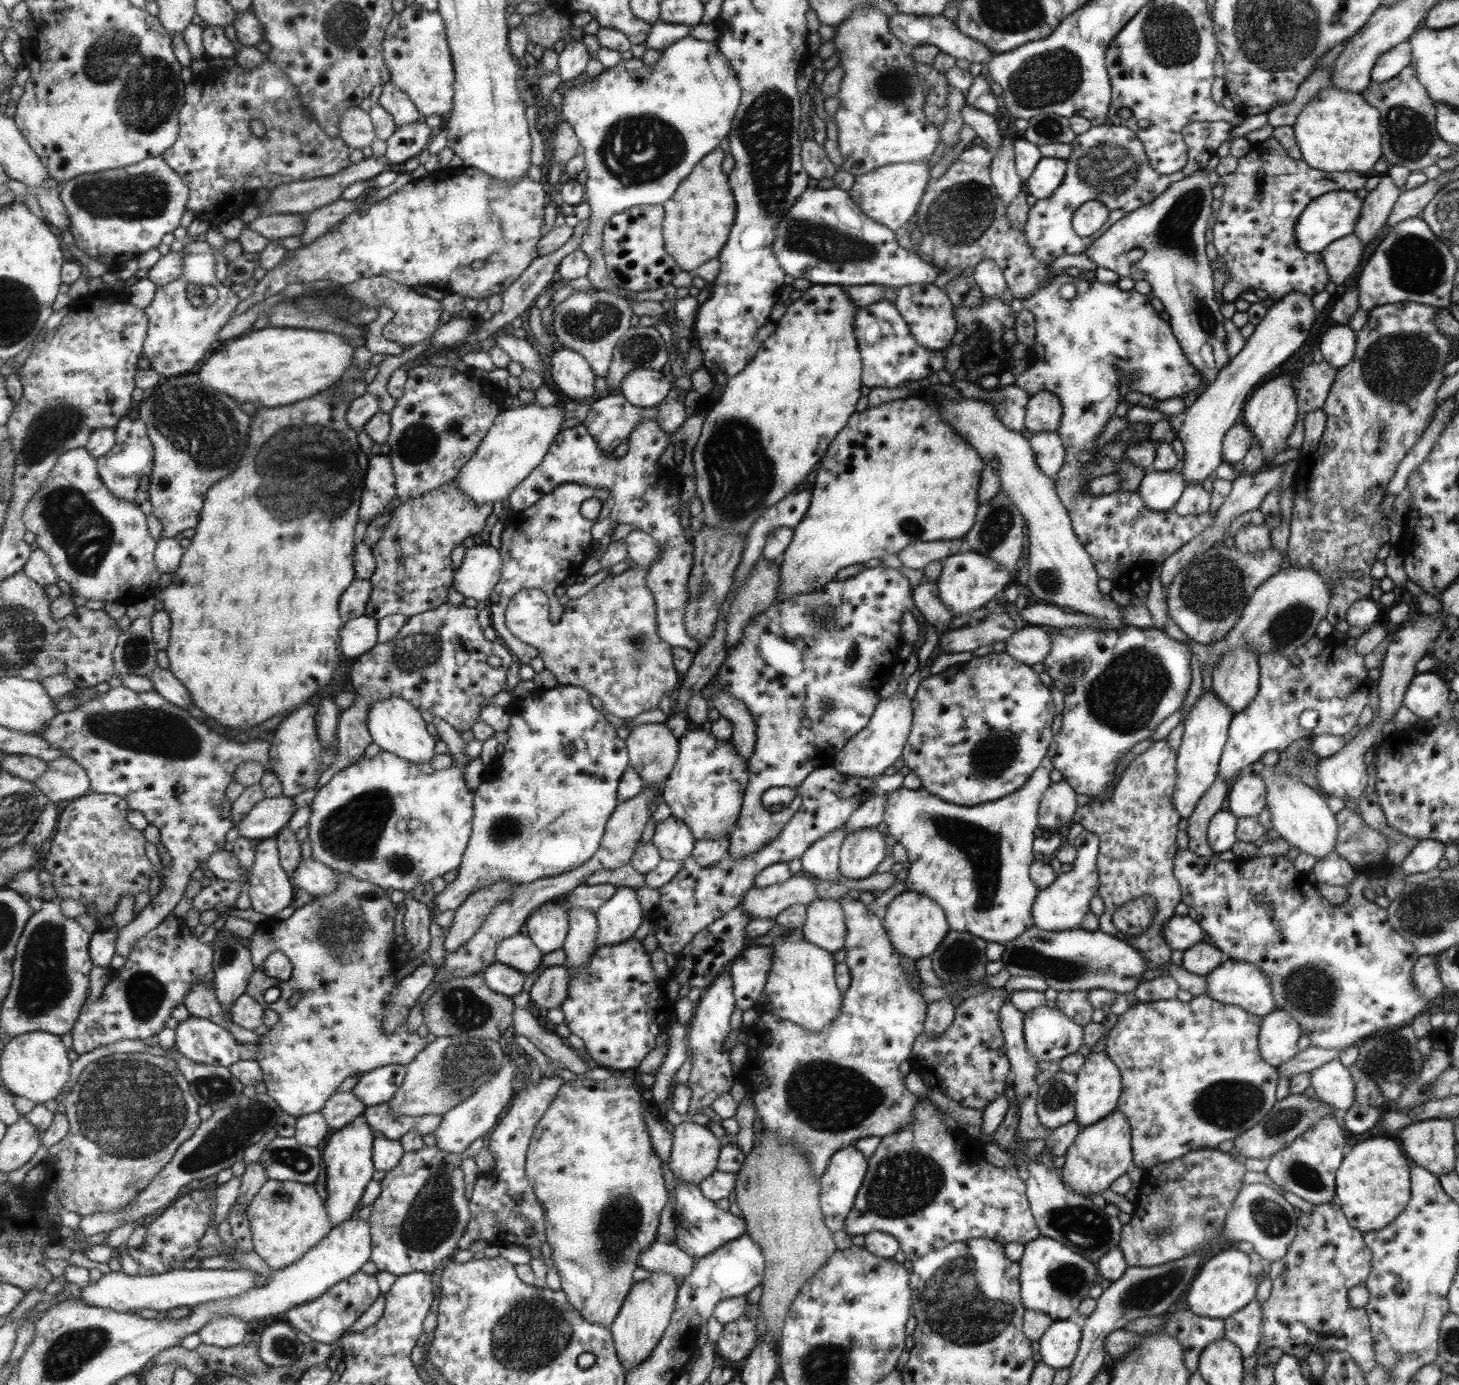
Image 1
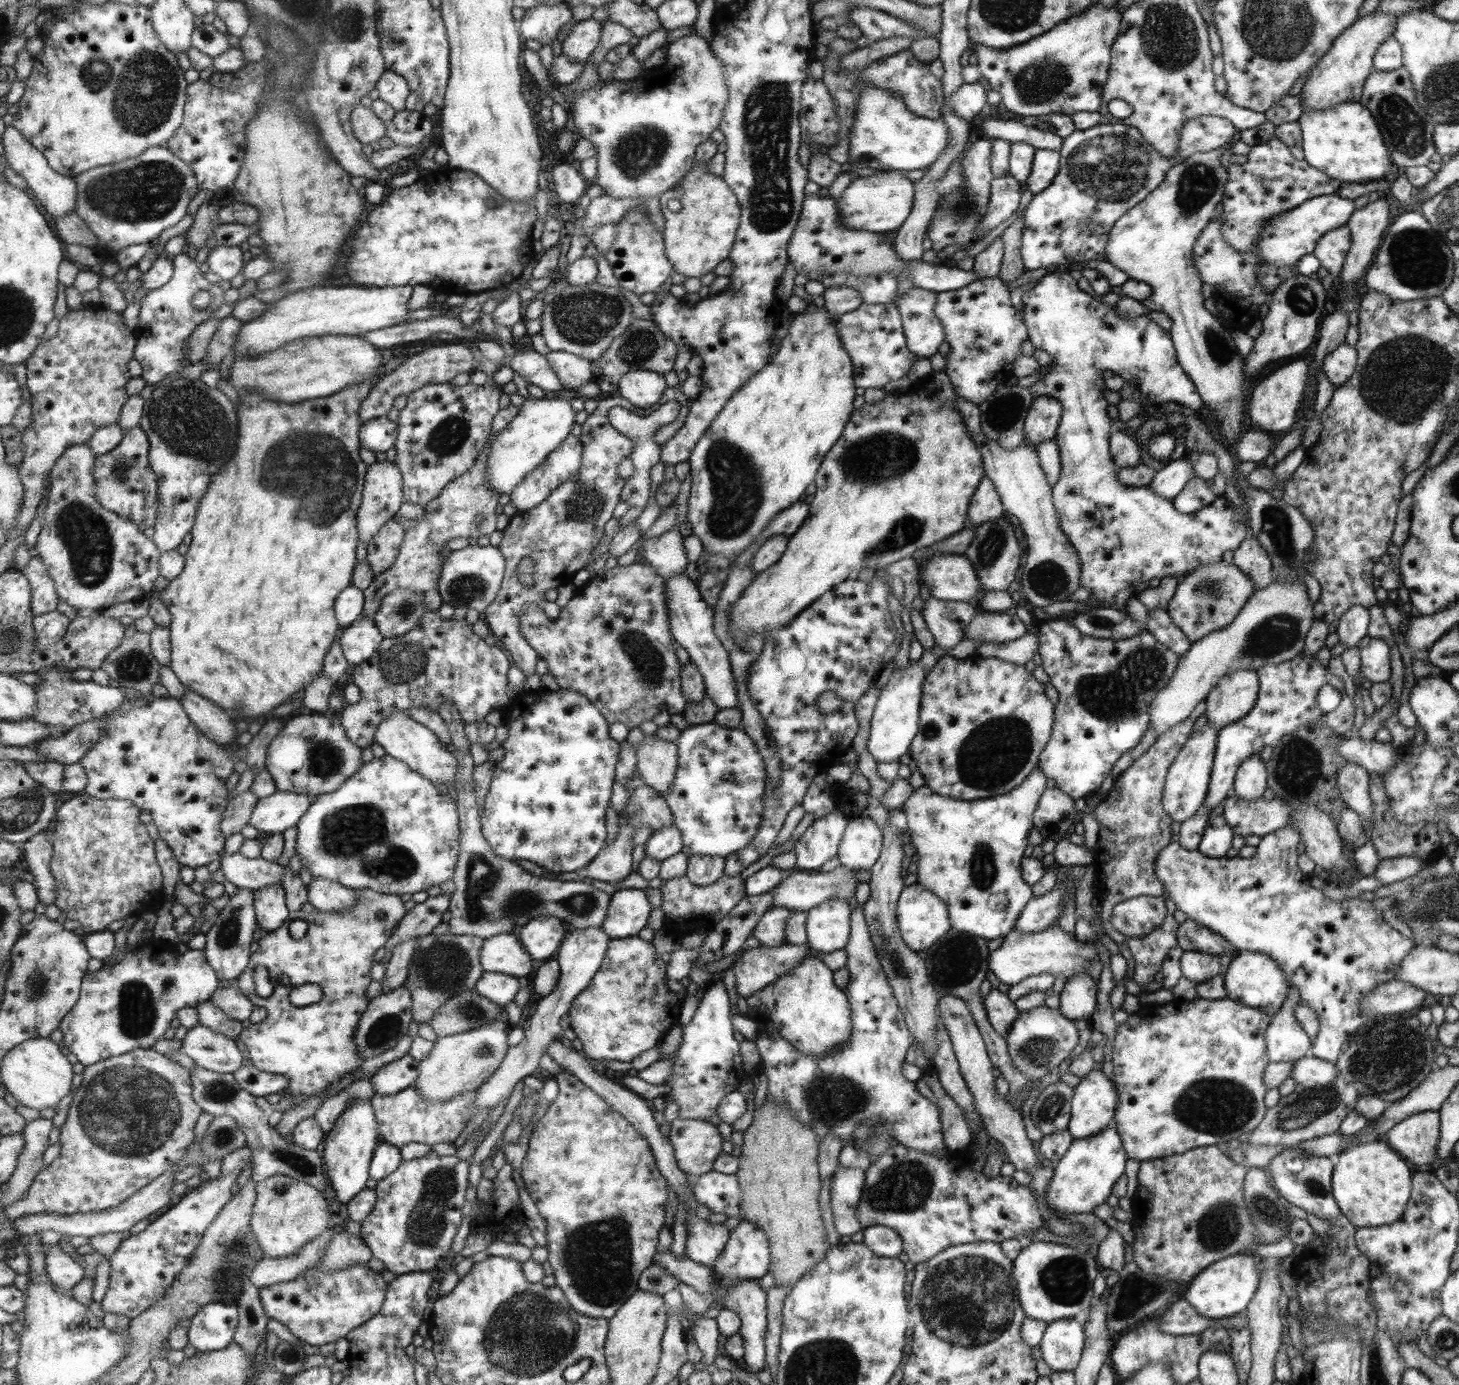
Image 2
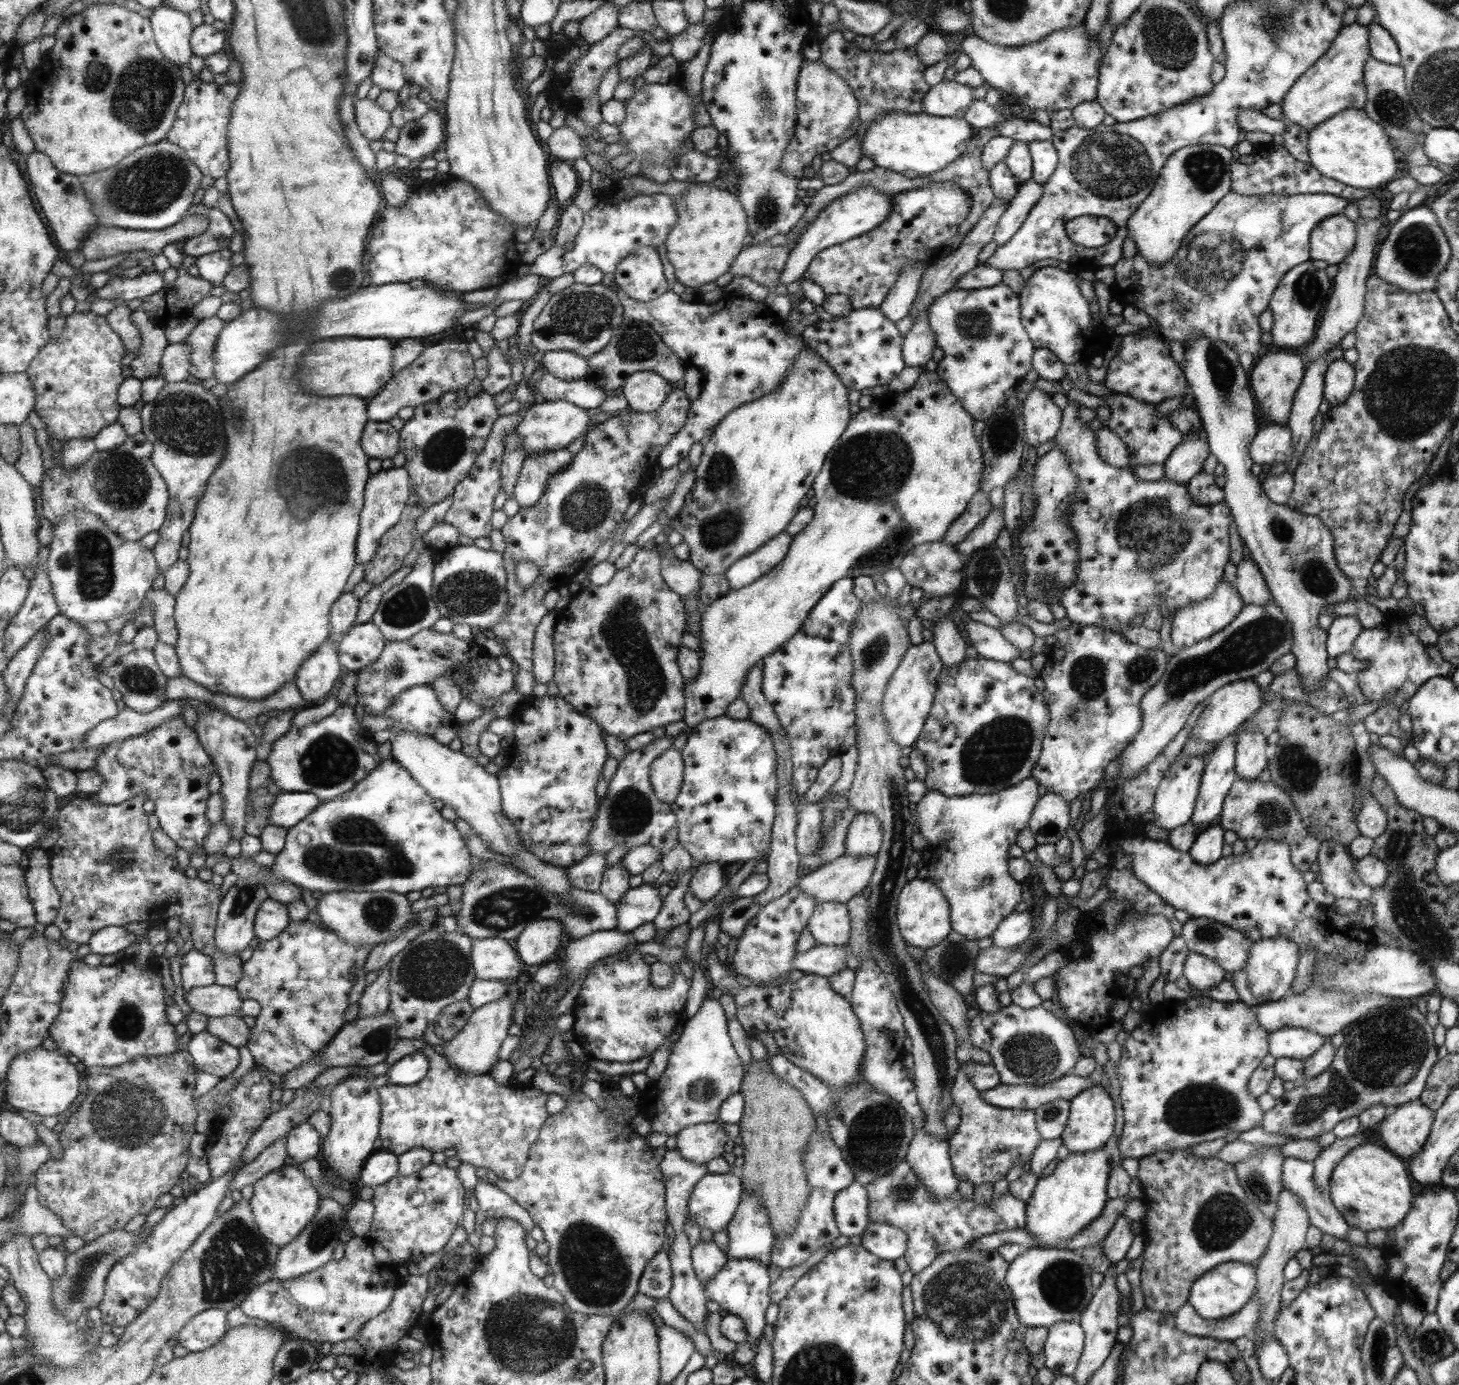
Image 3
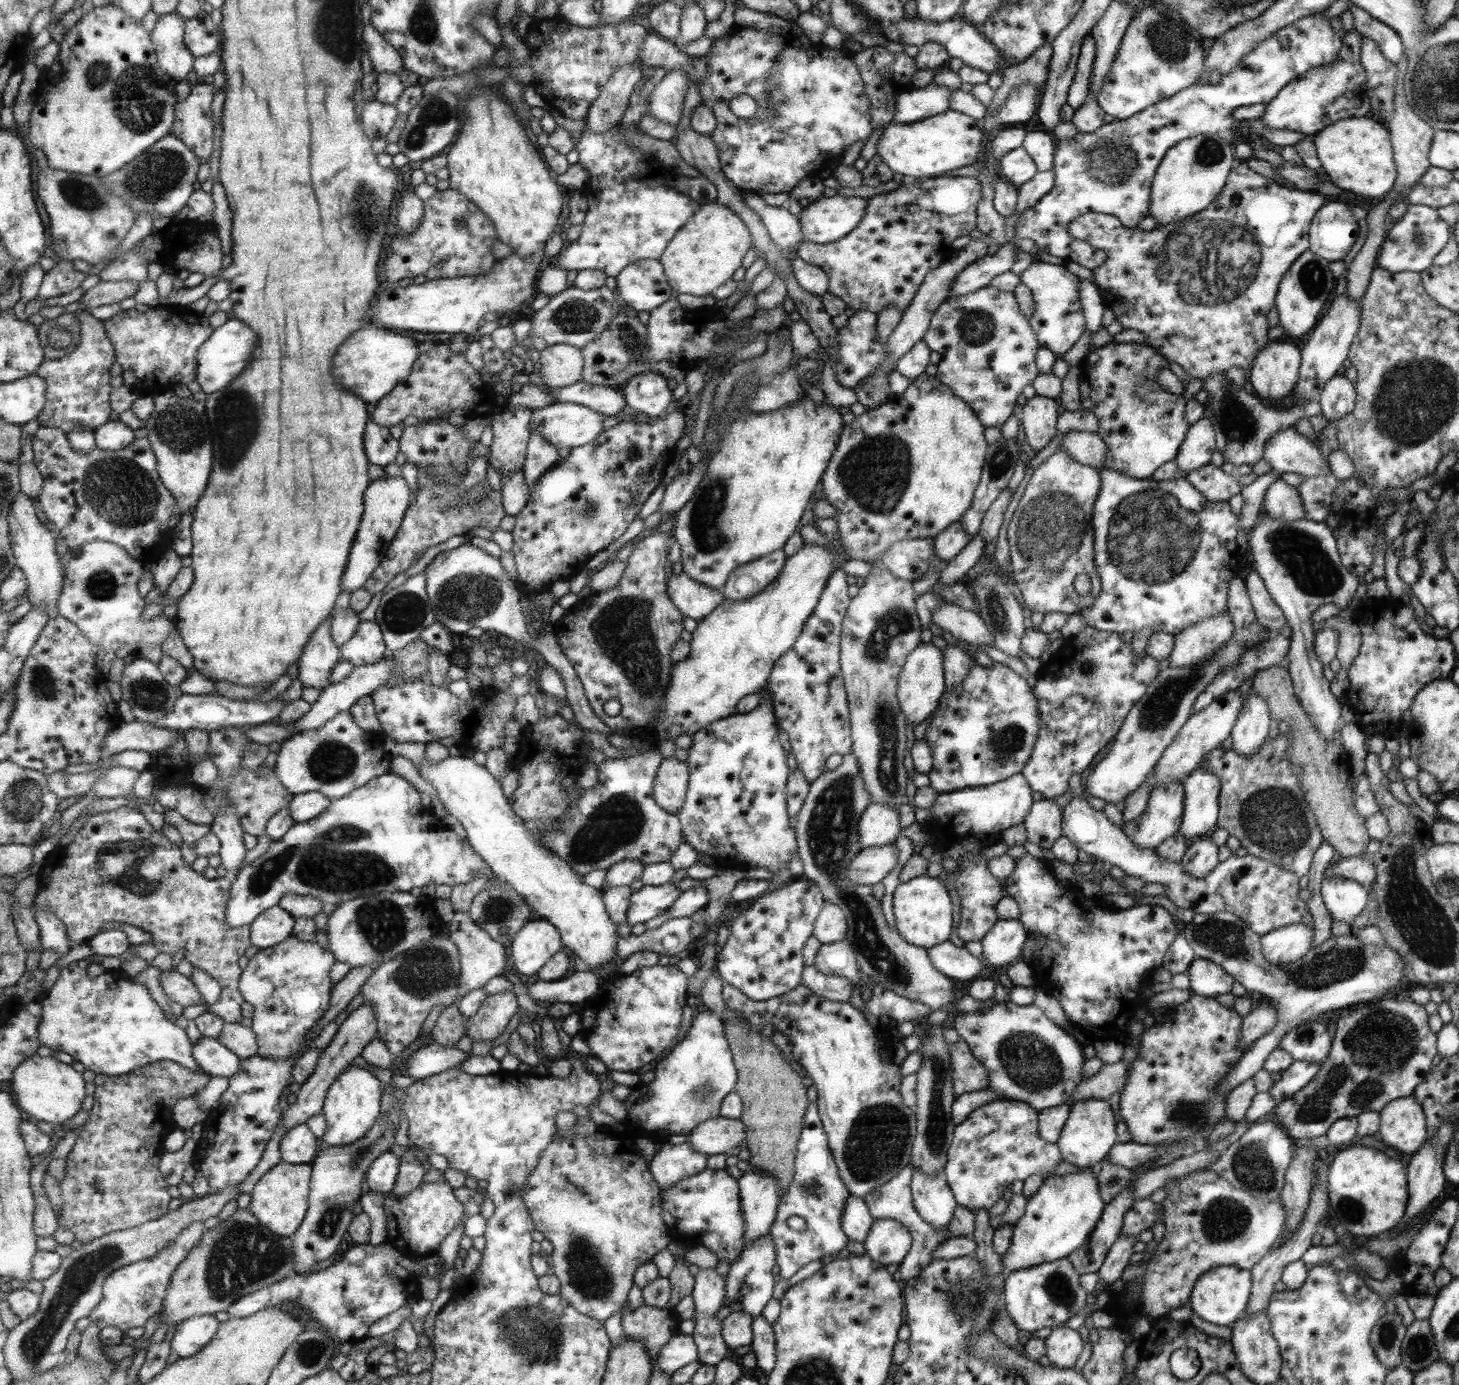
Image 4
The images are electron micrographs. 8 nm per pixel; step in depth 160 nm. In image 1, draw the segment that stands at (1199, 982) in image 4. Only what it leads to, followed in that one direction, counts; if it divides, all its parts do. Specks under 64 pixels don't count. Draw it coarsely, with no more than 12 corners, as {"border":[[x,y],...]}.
{"border":[[1204,940],[1183,951],[1179,966],[1205,977],[1218,969],[1222,952]]}

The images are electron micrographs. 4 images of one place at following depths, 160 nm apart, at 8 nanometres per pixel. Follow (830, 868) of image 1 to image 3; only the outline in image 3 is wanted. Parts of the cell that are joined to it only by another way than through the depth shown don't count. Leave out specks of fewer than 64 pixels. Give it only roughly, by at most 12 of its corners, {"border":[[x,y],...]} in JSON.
{"border":[[797,796],[796,851],[816,854],[822,811]]}

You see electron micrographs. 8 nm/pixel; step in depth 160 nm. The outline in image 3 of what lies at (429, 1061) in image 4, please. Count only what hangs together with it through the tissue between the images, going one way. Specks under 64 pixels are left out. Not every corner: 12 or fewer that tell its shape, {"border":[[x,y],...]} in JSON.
{"border":[[421,1050],[401,1057],[386,1073],[389,1084],[417,1085],[429,1076]]}

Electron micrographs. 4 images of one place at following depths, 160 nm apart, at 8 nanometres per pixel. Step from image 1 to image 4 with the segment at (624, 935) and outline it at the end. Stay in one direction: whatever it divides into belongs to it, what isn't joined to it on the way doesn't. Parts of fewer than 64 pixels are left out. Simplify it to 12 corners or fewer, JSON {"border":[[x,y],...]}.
{"border":[[674,883],[644,885],[632,896],[628,924],[649,922],[682,895]]}

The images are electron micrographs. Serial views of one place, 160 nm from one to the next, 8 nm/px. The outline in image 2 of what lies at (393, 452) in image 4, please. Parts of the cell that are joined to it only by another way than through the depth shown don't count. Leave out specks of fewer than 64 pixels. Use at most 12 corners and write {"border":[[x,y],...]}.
{"border":[[382,416],[364,423],[362,448],[389,452],[398,423]]}

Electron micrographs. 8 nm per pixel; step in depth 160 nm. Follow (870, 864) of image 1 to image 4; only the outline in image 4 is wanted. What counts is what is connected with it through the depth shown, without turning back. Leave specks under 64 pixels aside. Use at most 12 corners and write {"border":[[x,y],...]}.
{"border":[[870,801],[858,822],[862,848],[891,845],[895,807]]}

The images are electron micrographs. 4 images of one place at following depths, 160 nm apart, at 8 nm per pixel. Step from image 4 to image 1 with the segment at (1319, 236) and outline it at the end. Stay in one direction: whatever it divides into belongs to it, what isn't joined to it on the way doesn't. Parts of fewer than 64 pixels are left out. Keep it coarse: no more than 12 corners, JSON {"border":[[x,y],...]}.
{"border":[[1351,232],[1320,253],[1333,284],[1355,270],[1365,243]]}

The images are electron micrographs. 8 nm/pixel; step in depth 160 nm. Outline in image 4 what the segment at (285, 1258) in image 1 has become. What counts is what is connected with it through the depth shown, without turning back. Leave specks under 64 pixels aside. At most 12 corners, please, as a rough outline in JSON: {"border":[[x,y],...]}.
{"border":[[285,1161],[255,1184],[249,1209],[291,1237],[310,1205],[314,1167]]}

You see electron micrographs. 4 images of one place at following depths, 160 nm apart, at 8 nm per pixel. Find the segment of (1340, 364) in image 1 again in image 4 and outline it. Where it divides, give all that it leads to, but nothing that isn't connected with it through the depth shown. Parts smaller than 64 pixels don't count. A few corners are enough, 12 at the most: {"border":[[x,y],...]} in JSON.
{"border":[[1335,374],[1317,396],[1320,414],[1339,420],[1352,412],[1354,384]]}

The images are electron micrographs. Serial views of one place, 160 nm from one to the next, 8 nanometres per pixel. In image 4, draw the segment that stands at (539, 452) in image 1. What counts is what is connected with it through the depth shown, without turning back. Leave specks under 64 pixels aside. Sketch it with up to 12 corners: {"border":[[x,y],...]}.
{"border":[[582,404],[535,410],[533,431],[573,450],[596,442],[605,417]]}

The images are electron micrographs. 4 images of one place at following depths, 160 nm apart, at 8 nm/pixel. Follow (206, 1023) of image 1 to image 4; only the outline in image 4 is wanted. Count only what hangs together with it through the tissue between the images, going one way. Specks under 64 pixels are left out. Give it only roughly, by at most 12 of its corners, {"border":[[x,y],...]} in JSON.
{"border":[[201,1037],[194,1055],[200,1069],[231,1079],[242,1058],[214,1038]]}

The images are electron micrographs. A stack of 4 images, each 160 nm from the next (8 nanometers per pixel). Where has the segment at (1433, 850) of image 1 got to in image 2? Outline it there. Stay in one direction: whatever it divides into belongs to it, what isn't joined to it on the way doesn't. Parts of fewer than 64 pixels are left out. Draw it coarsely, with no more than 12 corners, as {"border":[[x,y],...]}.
{"border":[[1416,856],[1379,859],[1372,876],[1388,885],[1415,875]]}

